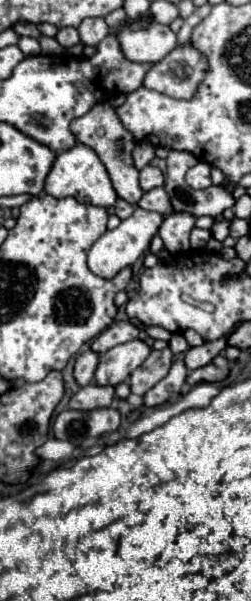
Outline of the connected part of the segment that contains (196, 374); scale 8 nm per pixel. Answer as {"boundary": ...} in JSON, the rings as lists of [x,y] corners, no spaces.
{"boundary":[[[217,355],[209,365],[199,367],[187,375],[189,385],[197,385],[201,381],[223,381],[229,375],[227,359],[223,355]]]}

